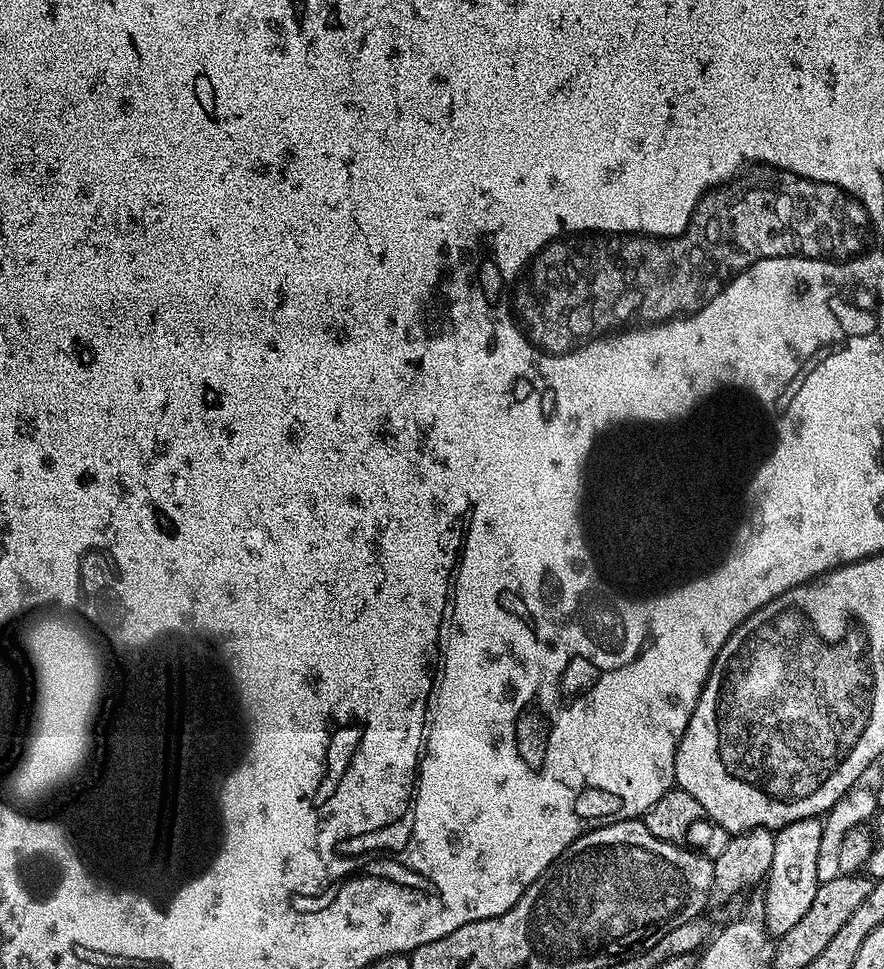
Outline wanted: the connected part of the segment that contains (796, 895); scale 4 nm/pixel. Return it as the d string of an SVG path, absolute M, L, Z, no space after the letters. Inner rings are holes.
M817 817L802 818L798 822L790 822L775 833L774 862L770 862L770 870L766 877L764 890L764 916L762 923L768 929L769 936L779 938L791 930L806 910L814 906L814 894L818 894L821 882L818 880L817 859L821 845L823 823Z

